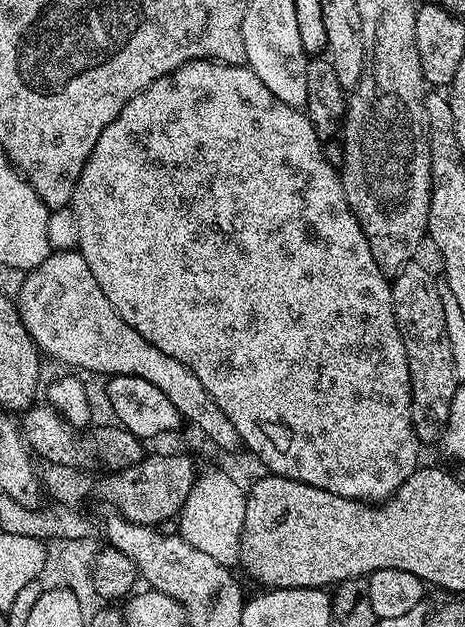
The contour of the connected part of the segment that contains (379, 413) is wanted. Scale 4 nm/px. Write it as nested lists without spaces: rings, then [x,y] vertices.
[[[186,62],[180,68],[173,70],[171,74],[160,76],[160,80],[156,80],[148,88],[144,88],[144,92],[132,96],[132,100],[128,100],[128,104],[124,104],[120,116],[116,120],[112,120],[112,124],[108,124],[108,128],[104,128],[104,132],[100,132],[100,140],[96,140],[96,148],[92,148],[92,156],[88,156],[88,160],[80,172],[80,180],[74,189],[72,209],[76,216],[76,228],[78,229],[76,249],[79,254],[84,256],[92,276],[96,276],[96,284],[100,284],[104,296],[108,296],[108,304],[112,304],[112,308],[116,308],[116,312],[120,312],[120,320],[124,320],[124,324],[132,324],[132,328],[136,328],[136,332],[140,332],[140,336],[144,336],[144,340],[148,340],[148,344],[160,348],[160,352],[172,356],[172,360],[180,360],[180,364],[184,364],[184,368],[188,368],[196,376],[196,380],[200,380],[200,384],[204,384],[208,396],[212,396],[212,400],[216,400],[216,404],[220,404],[220,412],[224,412],[224,416],[228,416],[228,420],[232,420],[241,445],[247,446],[266,465],[265,469],[269,473],[279,474],[292,480],[300,480],[304,484],[312,484],[312,488],[324,488],[324,492],[336,492],[336,496],[356,498],[360,502],[377,504],[391,498],[396,492],[396,488],[400,488],[400,484],[404,484],[404,480],[408,480],[408,476],[412,476],[412,472],[420,465],[420,459],[418,459],[420,443],[414,431],[412,412],[410,411],[408,356],[404,352],[404,340],[400,336],[398,321],[393,312],[391,279],[388,277],[387,271],[381,270],[376,264],[376,256],[372,256],[372,248],[344,196],[339,171],[336,169],[335,163],[333,166],[322,155],[322,148],[324,148],[324,142],[318,138],[305,113],[297,106],[284,104],[284,100],[276,100],[272,96],[272,92],[268,92],[268,88],[264,88],[260,76],[251,72],[249,66],[245,64],[226,66],[223,62]]]

